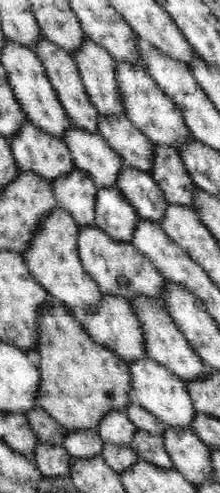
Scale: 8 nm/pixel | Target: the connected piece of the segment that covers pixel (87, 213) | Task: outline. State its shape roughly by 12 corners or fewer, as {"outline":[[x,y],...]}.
{"outline":[[77,168],[51,181],[57,204],[95,225],[97,187]]}

